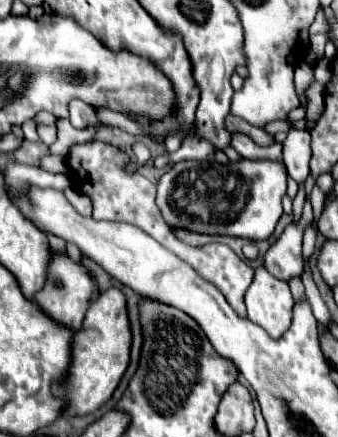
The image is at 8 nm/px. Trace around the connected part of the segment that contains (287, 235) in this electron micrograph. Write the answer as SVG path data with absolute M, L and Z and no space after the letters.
M306 197L304 213L298 225L288 225L284 233L278 237L278 241L268 249L264 255L264 267L278 279L288 281L302 273L304 261L302 261L302 233L304 227L312 221L312 205Z

